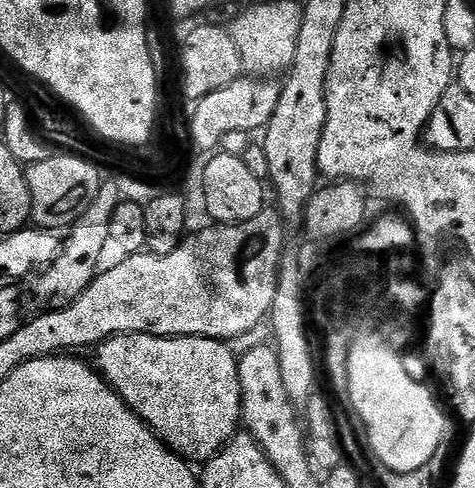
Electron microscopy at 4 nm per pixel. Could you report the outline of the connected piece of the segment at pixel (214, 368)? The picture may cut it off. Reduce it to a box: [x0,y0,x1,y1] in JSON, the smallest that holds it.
[98,332,243,462]

